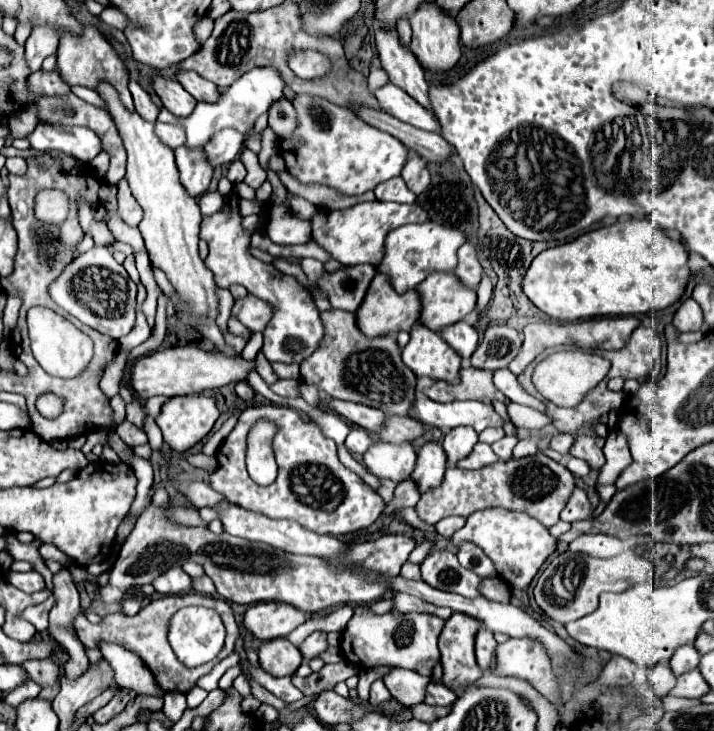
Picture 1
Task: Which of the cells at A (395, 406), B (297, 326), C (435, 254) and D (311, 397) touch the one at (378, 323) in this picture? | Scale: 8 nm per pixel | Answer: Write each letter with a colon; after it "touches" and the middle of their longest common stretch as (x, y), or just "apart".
A: touches (369, 335)
B: apart
C: touches (392, 284)
D: apart

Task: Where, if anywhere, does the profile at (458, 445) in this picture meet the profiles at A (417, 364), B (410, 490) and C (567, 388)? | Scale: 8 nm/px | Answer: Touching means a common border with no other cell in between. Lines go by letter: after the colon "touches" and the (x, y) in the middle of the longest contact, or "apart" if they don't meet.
A: apart
B: apart
C: apart

